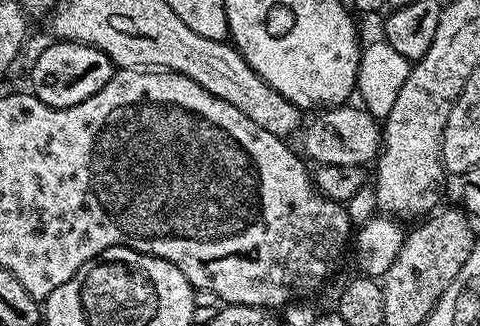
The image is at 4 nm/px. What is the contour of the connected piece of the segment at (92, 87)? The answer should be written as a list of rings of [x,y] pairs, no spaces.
[[[51,41],[31,67],[30,90],[45,105],[72,107],[97,93],[109,78],[109,60],[105,53],[84,43]]]

